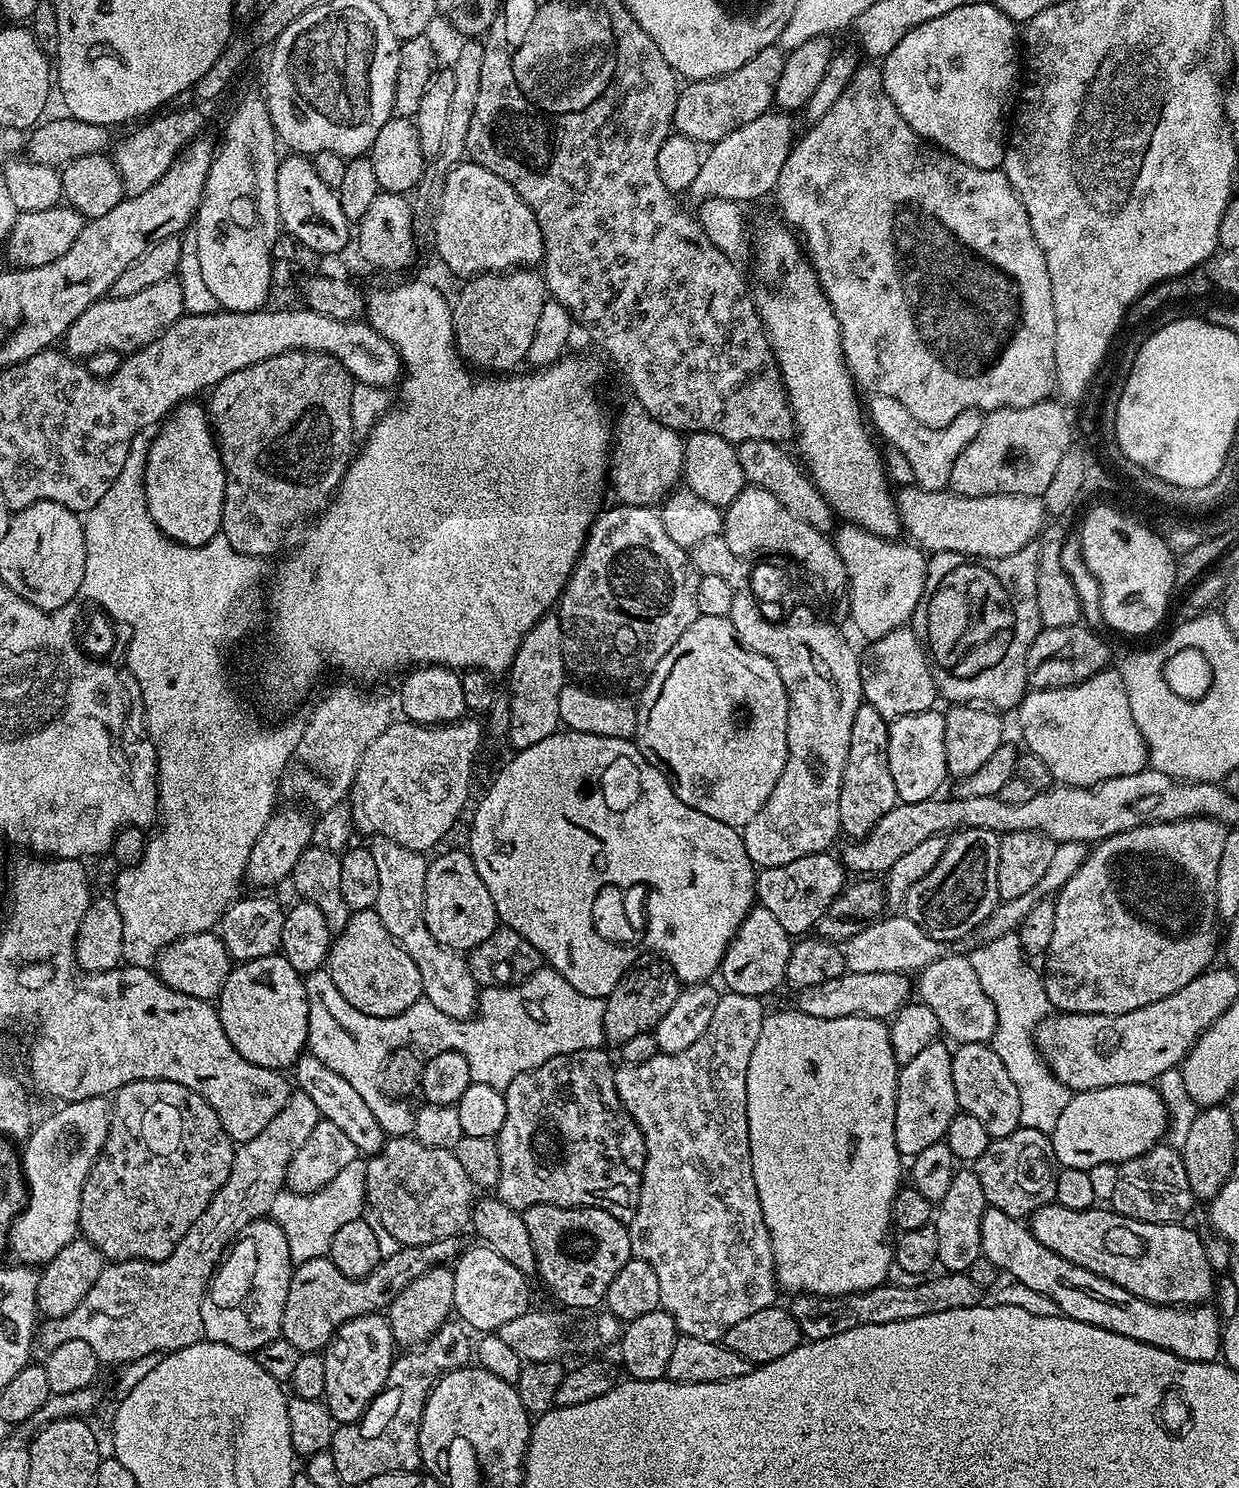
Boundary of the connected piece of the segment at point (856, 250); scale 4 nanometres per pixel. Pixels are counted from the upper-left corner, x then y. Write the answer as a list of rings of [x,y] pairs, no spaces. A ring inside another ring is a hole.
[[[868,63],[856,71],[854,78],[850,78],[846,90],[842,91],[842,96],[834,106],[830,106],[822,120],[811,125],[807,131],[804,137],[800,136],[793,143],[778,176],[774,197],[789,220],[785,221],[802,237],[812,269],[816,271],[820,287],[838,318],[844,361],[857,385],[872,396],[898,398],[898,402],[902,402],[902,406],[906,406],[906,410],[910,410],[922,426],[931,428],[950,426],[958,414],[971,408],[987,414],[999,408],[1034,406],[1049,399],[1057,391],[1056,319],[1050,270],[1046,270],[1046,258],[1034,238],[1026,206],[1022,206],[1007,174],[1000,168],[982,170],[978,166],[970,166],[943,148],[921,140],[920,135],[898,114],[898,106],[890,102],[883,71],[877,65],[875,68]]]

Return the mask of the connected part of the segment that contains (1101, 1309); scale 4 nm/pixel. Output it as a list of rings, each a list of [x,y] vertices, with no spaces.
[[[989,1206],[982,1214],[983,1259],[989,1260],[996,1268],[1001,1268],[1006,1277],[1030,1286],[1041,1294],[1046,1294],[1056,1302],[1061,1313],[1078,1322],[1134,1338],[1143,1344],[1158,1346],[1194,1362],[1215,1361],[1222,1352],[1222,1316],[1212,1306],[1169,1306],[1146,1302],[1130,1290],[1122,1290],[1114,1282],[1046,1250],[1038,1238],[1034,1238],[1031,1227],[1023,1219],[998,1214]]]

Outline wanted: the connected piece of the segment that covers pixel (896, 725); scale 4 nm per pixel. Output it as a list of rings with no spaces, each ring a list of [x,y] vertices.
[[[929,710],[897,716],[888,726],[888,765],[890,778],[894,778],[894,790],[901,804],[913,804],[933,799],[936,792],[949,779],[946,766],[946,722],[944,712]]]

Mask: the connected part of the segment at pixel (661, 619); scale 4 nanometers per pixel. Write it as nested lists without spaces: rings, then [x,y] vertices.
[[[621,503],[615,507],[605,507],[592,523],[572,576],[559,598],[558,615],[565,669],[569,673],[580,672],[581,681],[597,676],[604,684],[621,684],[628,688],[632,684],[632,668],[655,668],[670,646],[682,638],[685,630],[701,614],[696,601],[698,573],[686,549],[678,546],[678,542],[673,542],[670,534],[666,534],[659,511],[655,507],[643,508]]]

